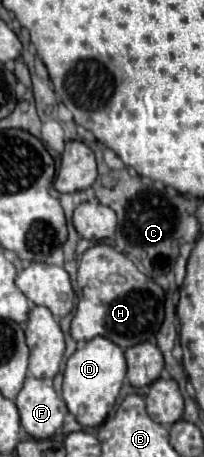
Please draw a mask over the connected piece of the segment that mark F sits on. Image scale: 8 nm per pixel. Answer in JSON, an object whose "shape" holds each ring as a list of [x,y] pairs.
{"shape":[[[34,376],[26,378],[20,394],[16,396],[16,406],[22,428],[36,440],[52,438],[68,412],[52,384]]]}

